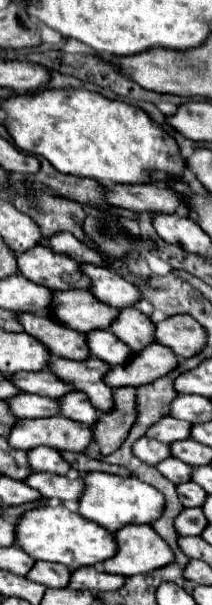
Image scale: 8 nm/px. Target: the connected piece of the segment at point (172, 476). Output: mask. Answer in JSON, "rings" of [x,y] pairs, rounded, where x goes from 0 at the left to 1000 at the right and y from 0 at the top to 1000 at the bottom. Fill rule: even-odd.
{"rings":[[[830,755],[774,759],[764,765],[736,769],[736,775],[745,775],[783,792],[802,792],[802,795],[830,798],[830,802],[877,798],[877,795],[896,795],[896,788],[906,788],[906,772],[877,769],[877,765],[858,765],[858,762],[830,759]]]}

